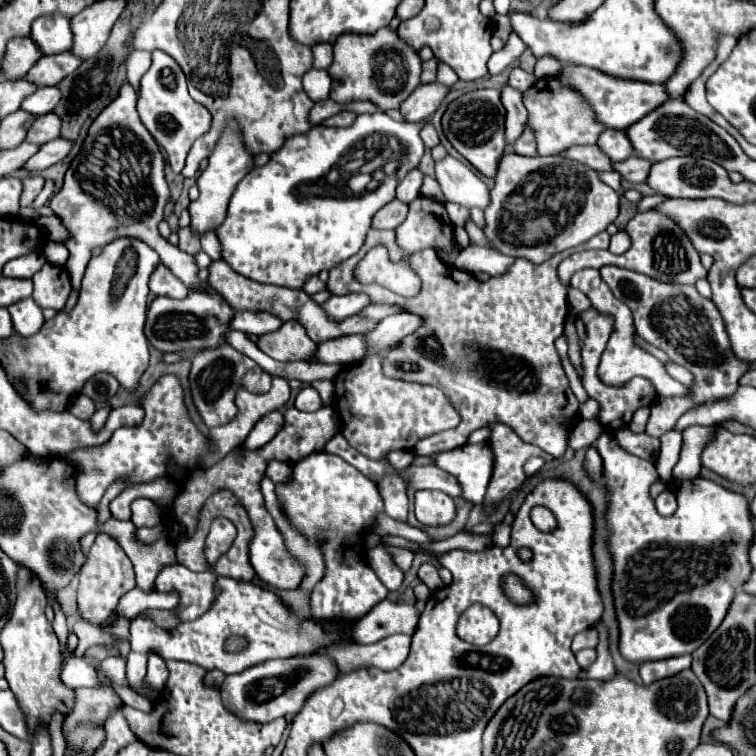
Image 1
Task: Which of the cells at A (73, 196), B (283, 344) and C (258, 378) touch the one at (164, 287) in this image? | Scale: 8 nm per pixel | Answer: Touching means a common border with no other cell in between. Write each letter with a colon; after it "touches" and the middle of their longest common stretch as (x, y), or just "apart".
A: touches (175, 276)
B: apart
C: apart

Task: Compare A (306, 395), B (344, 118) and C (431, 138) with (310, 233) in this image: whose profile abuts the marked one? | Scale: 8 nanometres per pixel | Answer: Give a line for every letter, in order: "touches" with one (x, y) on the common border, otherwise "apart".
A: apart
B: touches (339, 127)
C: touches (421, 137)

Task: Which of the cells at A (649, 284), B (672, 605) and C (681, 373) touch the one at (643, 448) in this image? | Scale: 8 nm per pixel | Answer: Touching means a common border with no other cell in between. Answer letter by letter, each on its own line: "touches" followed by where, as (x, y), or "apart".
A: touches (652, 436)
B: touches (629, 452)
C: apart

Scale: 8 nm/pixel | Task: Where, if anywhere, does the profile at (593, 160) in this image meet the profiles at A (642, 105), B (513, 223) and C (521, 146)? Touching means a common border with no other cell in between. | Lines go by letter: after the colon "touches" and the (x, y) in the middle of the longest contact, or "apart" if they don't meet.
A: apart
B: touches (580, 162)
C: apart

